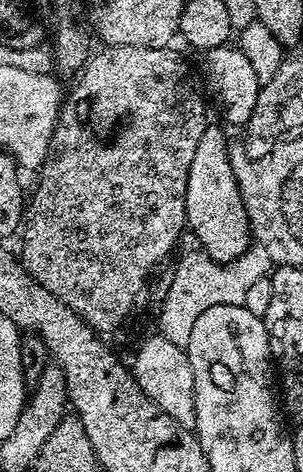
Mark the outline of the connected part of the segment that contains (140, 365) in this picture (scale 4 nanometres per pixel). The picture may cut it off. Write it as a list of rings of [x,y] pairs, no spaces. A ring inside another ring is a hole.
[[[158,332],[152,333],[152,338],[147,338],[139,346],[135,354],[135,366],[133,373],[135,383],[173,420],[177,420],[179,426],[194,431],[197,420],[197,408],[195,407],[195,385],[193,384],[193,368],[187,359],[187,351],[178,347],[172,341],[162,337]]]

